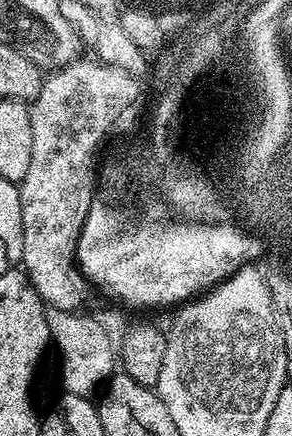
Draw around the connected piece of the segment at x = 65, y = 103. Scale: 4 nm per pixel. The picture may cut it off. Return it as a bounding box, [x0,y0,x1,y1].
[17,60,139,312]

